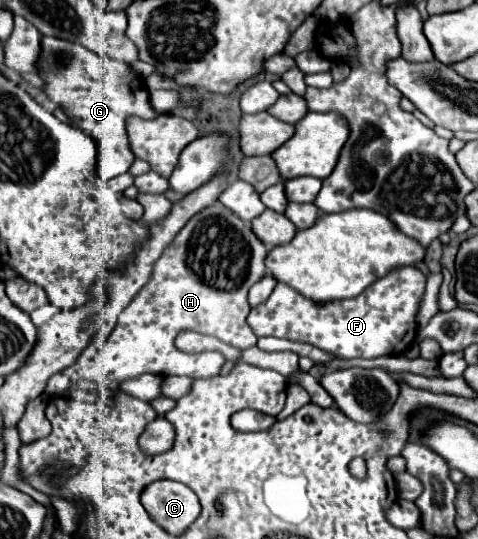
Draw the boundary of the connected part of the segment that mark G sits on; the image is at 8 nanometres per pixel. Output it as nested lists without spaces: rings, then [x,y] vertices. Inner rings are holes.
[[[43,37],[37,71],[45,83],[45,95],[55,105],[59,105],[79,129],[83,129],[97,141],[99,177],[107,181],[121,173],[127,173],[135,161],[135,155],[127,143],[125,119],[129,115],[139,115],[143,119],[153,119],[159,115],[149,103],[145,81],[139,79],[131,65],[99,57],[91,49],[85,49],[81,43]]]

